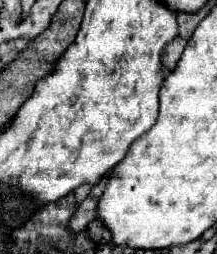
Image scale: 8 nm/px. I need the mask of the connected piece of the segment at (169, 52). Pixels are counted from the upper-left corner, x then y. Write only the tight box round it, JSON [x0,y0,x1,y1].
[163,38,187,70]

